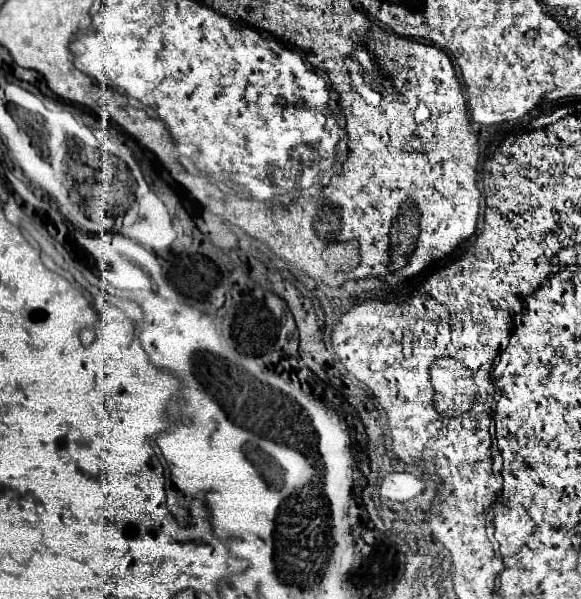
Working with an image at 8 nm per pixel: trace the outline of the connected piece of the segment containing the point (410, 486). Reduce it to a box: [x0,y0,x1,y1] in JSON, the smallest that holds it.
[379,472,425,502]

